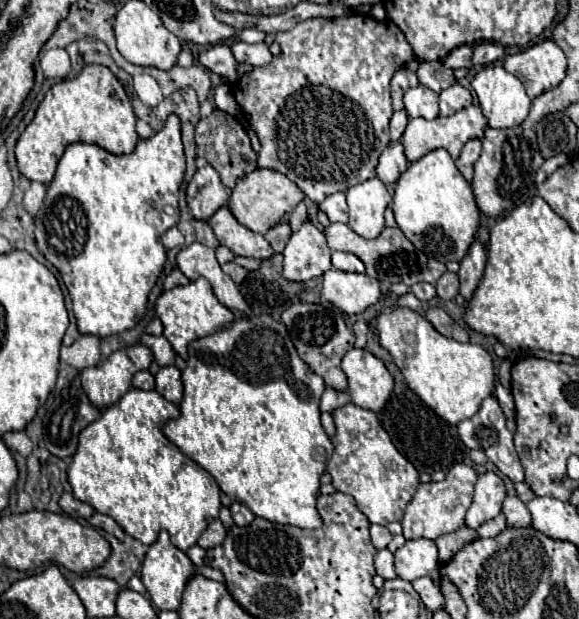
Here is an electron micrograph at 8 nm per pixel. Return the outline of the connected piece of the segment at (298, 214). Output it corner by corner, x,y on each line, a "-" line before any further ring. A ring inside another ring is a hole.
301,202
295,210
293,210
293,214
291,214
291,230
299,230
299,226
303,224
303,222
307,222
309,220
309,216
307,216
307,212
305,212
305,204

